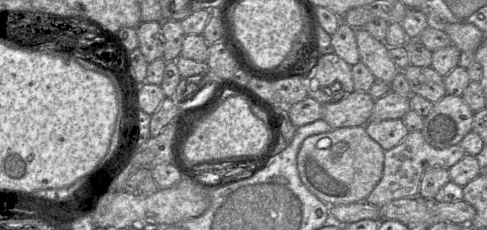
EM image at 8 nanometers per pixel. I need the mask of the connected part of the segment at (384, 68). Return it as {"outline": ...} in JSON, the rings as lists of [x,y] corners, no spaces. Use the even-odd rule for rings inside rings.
{"outline":[[[364,28],[356,29],[356,42],[360,61],[377,80],[391,84],[399,69],[392,61],[385,42],[375,39]]]}

